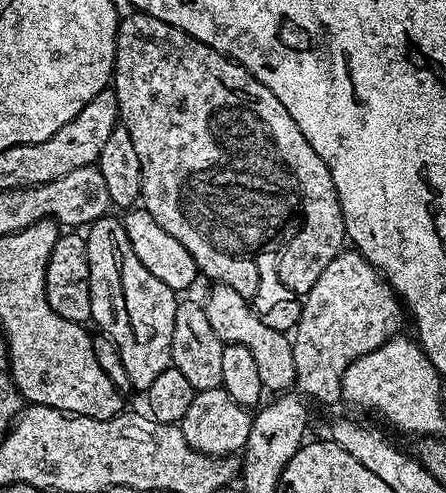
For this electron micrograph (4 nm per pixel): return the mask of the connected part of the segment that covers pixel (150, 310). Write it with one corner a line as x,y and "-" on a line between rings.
112,216
99,217
86,229
91,320
97,321
99,332
118,347
122,367
126,367
126,376
130,378
133,390
146,391
162,371
172,368
178,293
166,287
162,279
154,279
154,275
142,267
142,259
138,259
134,247
130,247
123,220

